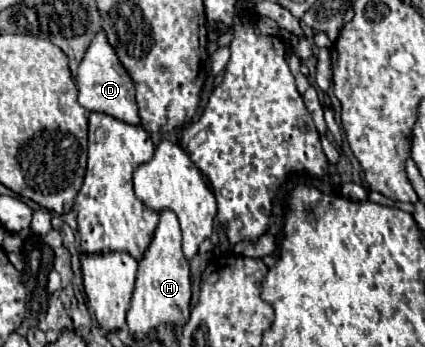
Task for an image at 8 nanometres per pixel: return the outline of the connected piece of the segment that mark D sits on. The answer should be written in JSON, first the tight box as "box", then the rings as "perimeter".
{"box":[78,32,140,124],"perimeter":[[[104,32],[96,34],[96,38],[92,40],[90,48],[86,50],[84,60],[78,66],[78,104],[84,106],[90,112],[102,112],[108,116],[114,116],[122,122],[128,124],[140,124],[140,116],[138,116],[138,106],[136,106],[136,98],[134,98],[134,82],[128,76],[128,72],[122,68],[116,52],[112,50],[112,46],[108,44]]]}

